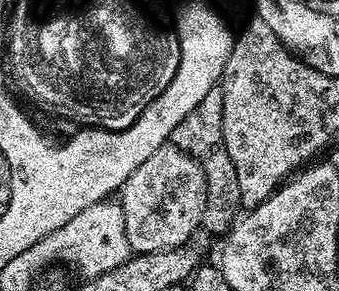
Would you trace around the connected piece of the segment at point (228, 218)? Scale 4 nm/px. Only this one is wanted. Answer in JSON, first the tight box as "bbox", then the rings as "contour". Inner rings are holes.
{"bbox":[169,85,242,237],"contour":[[[215,85],[208,93],[204,93],[204,101],[200,101],[200,105],[196,105],[196,109],[192,109],[192,113],[188,113],[188,117],[184,117],[184,121],[180,121],[176,129],[172,129],[169,142],[192,156],[202,167],[206,178],[206,204],[202,210],[201,228],[213,237],[225,236],[239,218],[242,198],[240,197],[240,181],[236,181],[236,169],[232,165],[232,157],[228,157],[228,149],[224,145],[224,93],[221,86]]]}

